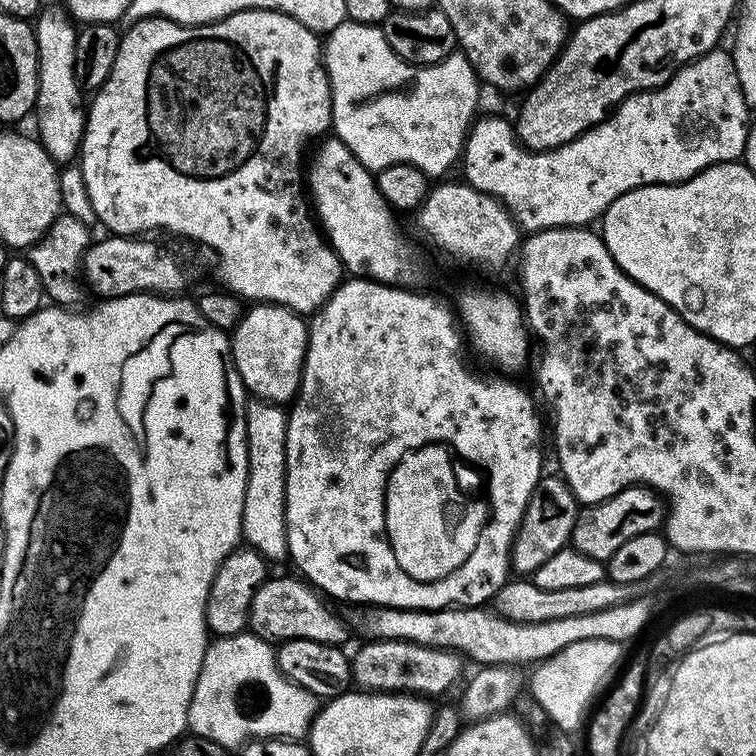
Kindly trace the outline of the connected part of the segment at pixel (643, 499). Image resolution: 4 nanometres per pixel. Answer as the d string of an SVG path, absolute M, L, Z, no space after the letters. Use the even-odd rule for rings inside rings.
M647 486L623 488L618 494L577 511L570 544L576 551L586 554L586 558L606 562L618 546L630 542L630 538L638 538L638 534L657 531L665 520L666 500L661 493Z

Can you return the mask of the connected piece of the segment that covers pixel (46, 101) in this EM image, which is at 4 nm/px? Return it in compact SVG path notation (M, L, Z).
M45 7L34 24L40 77L38 78L38 98L34 109L36 128L41 146L50 154L57 165L64 166L77 159L80 143L84 137L86 100L74 74L74 46L77 25L63 7Z

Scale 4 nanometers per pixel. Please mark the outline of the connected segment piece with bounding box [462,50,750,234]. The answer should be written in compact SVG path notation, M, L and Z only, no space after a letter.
M713 50L705 56L699 56L697 60L692 60L689 64L683 64L679 70L664 83L661 88L653 88L651 92L637 92L634 96L628 96L616 109L609 115L603 124L589 128L588 131L580 135L576 140L564 144L561 148L552 148L548 152L534 152L530 148L525 148L516 139L516 129L511 123L507 124L500 116L484 116L473 123L467 140L464 141L462 153L462 165L464 164L463 179L474 190L484 192L488 196L494 196L501 204L507 208L508 213L516 221L517 225L525 233L531 234L541 232L547 228L578 228L591 225L591 220L599 221L604 215L604 211L622 194L626 194L635 188L641 188L647 184L681 184L683 180L689 180L692 176L697 176L702 170L706 170L715 164L731 164L739 161L744 154L746 138L750 131L748 125L748 115L750 109L743 101L742 89L738 84L738 76L735 74L735 64L732 61L731 51Z

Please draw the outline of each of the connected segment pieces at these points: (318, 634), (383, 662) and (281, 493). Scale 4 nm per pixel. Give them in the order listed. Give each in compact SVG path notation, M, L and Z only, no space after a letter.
M295 575L274 576L258 586L250 602L247 631L273 646L279 646L285 640L313 640L319 644L337 646L345 643L343 640L348 636L348 628L343 618L331 608L333 605L317 589Z
M373 640L351 653L352 684L366 692L403 692L433 698L444 692L460 675L463 677L465 657L446 648L428 648L402 640Z
M253 399L252 405L242 412L242 440L248 443L248 481L246 498L242 506L242 540L247 547L259 552L265 558L288 556L288 535L286 534L286 426L287 411L279 404L270 404L267 400Z

